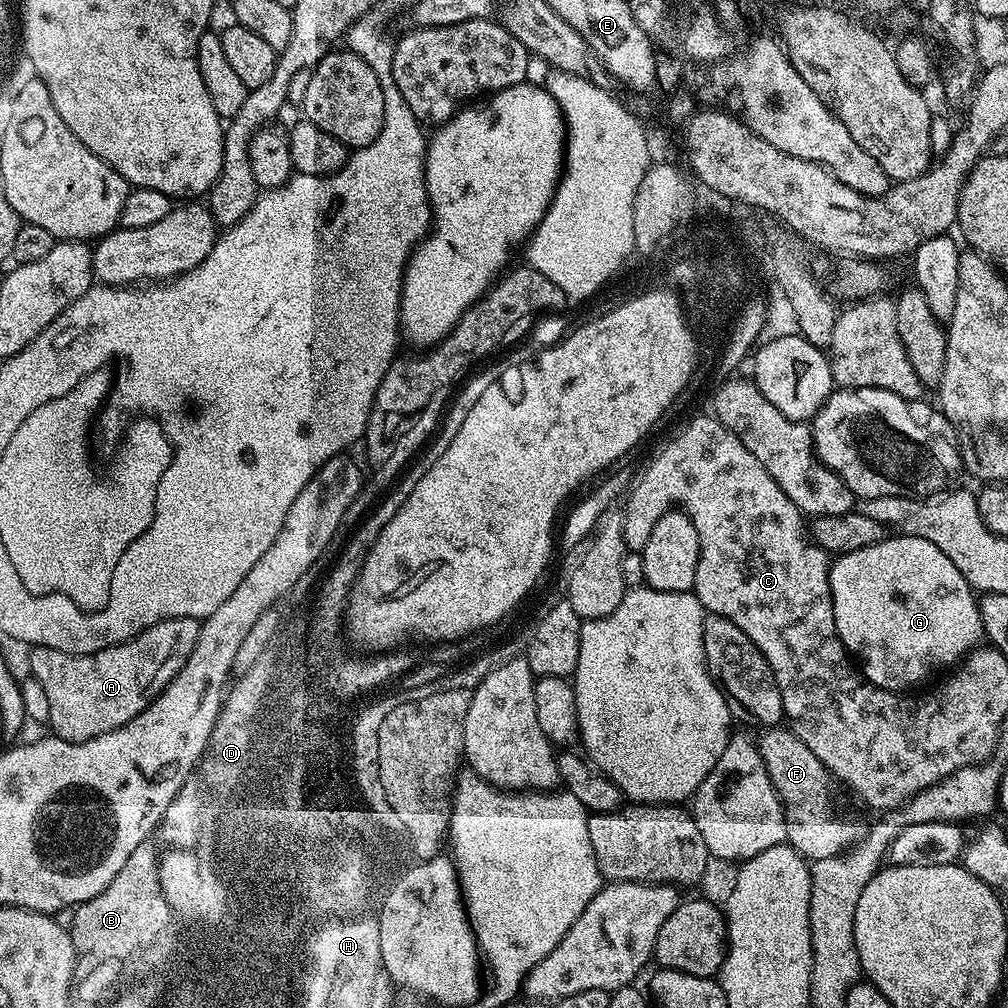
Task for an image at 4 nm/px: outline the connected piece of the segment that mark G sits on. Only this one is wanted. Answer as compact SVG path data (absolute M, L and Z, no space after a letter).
M892 534L874 546L837 555L831 561L828 577L837 636L854 657L860 673L874 686L888 692L912 690L931 672L963 661L984 636L980 606L973 588L966 578L962 578L958 566L954 566L954 562L934 546L934 542L926 542L926 538Z

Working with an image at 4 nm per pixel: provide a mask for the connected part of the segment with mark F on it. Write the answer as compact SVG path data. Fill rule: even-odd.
M772 726L758 739L762 762L769 774L773 790L781 802L785 816L785 841L805 860L811 862L839 856L857 839L858 833L832 810L828 794L830 773L799 738L783 727Z

